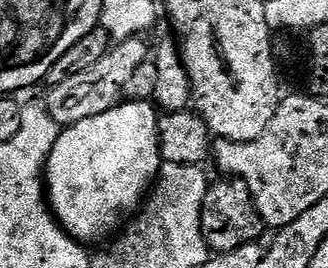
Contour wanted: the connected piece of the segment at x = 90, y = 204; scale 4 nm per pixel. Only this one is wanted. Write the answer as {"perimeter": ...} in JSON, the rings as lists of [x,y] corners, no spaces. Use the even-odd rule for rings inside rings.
{"perimeter":[[[124,100],[117,107],[105,111],[105,115],[81,119],[81,123],[66,126],[60,132],[45,166],[45,197],[59,226],[70,237],[80,243],[110,238],[140,208],[159,176],[159,118],[160,114],[151,101]]]}

